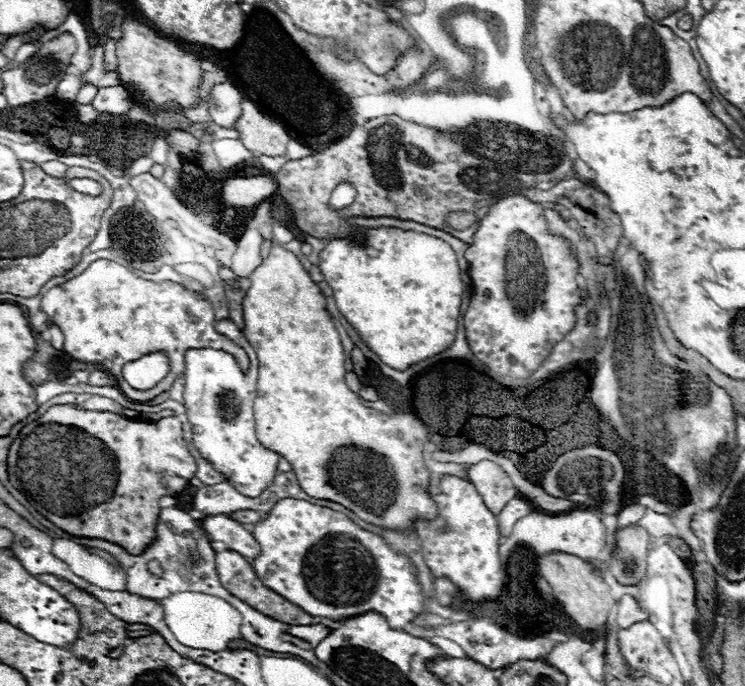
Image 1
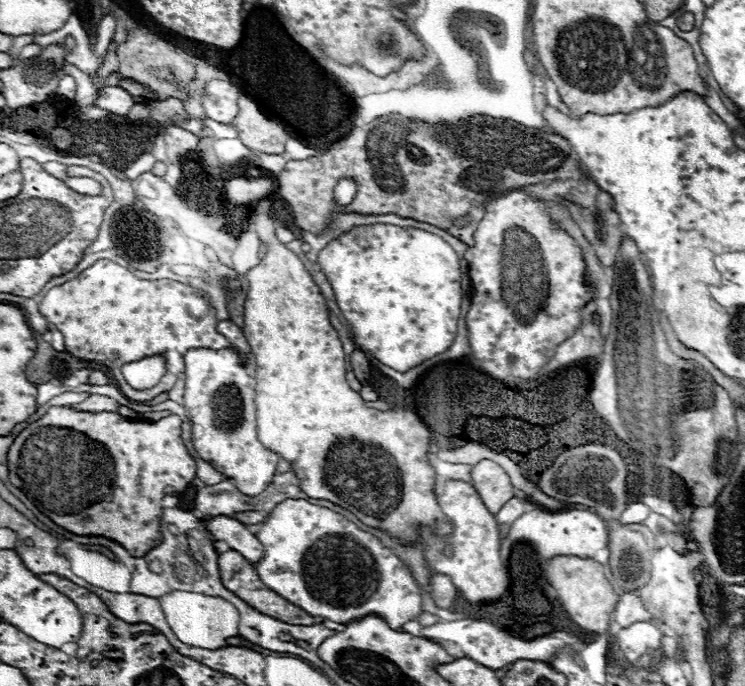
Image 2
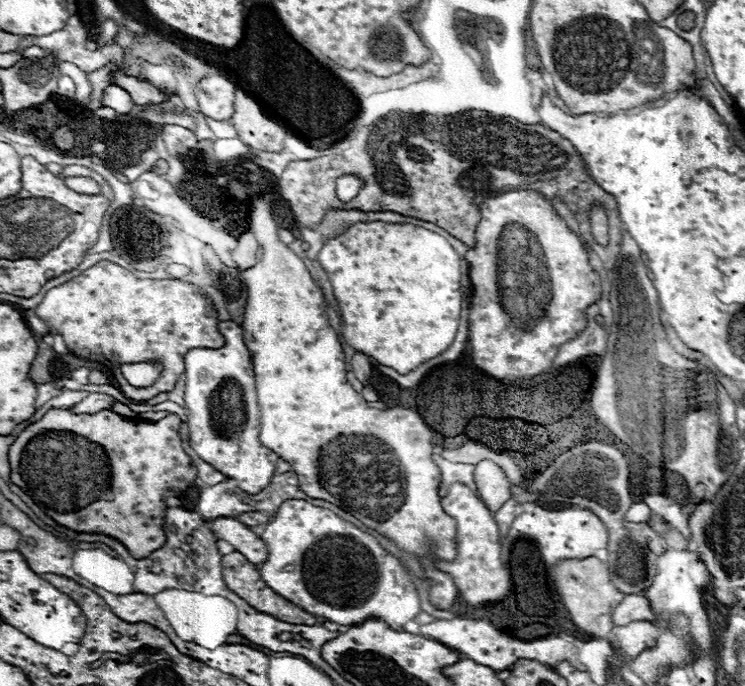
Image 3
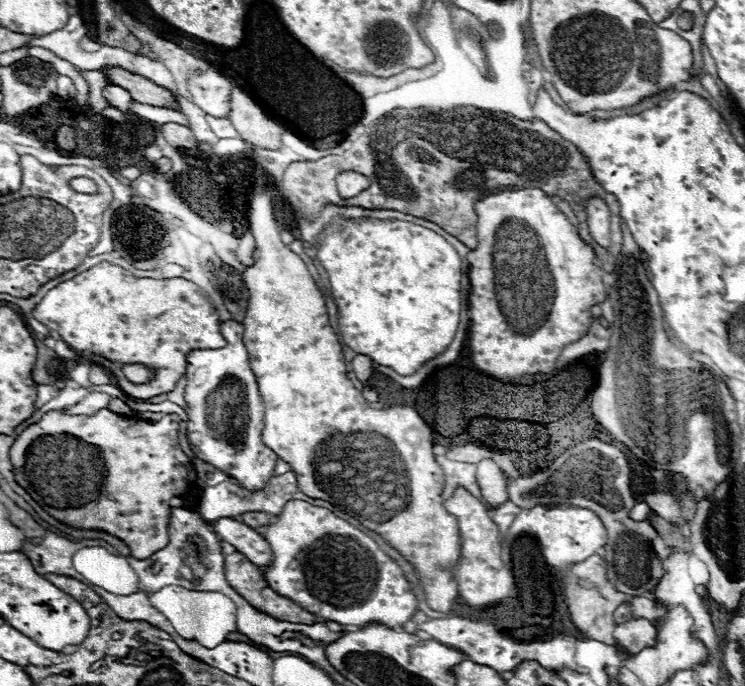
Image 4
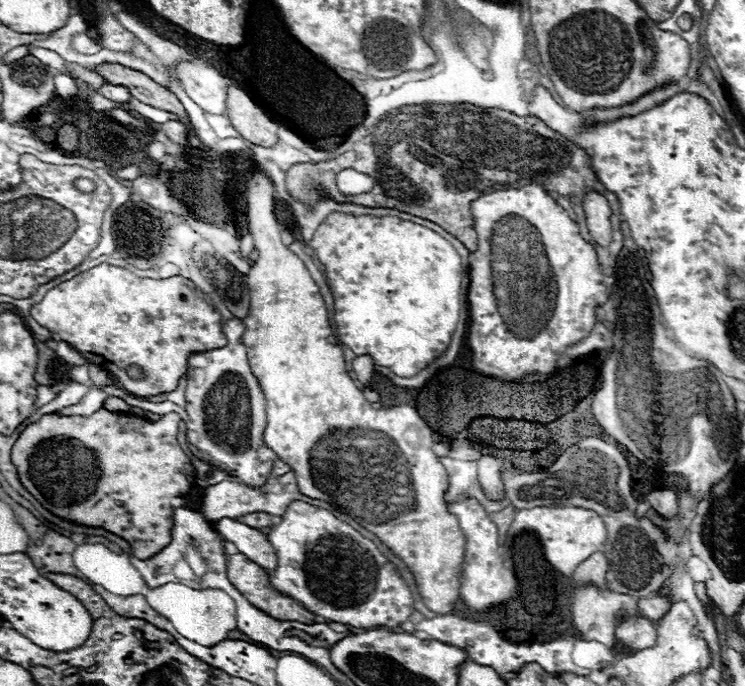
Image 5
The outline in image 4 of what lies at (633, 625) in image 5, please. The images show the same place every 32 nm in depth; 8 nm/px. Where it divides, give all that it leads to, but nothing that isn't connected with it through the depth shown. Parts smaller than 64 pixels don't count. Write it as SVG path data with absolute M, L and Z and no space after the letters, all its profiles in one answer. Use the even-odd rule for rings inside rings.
M630 620L620 626L620 650L628 656L636 656L644 648L656 644L658 630L650 620Z

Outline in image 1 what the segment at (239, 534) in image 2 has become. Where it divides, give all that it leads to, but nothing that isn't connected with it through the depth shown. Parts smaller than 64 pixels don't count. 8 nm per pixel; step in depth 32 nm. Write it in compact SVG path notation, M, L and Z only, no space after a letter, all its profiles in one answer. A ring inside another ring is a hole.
M226 514L206 516L200 520L204 532L214 542L224 542L228 550L242 554L244 558L252 560L260 552L260 544L252 538L252 534L236 520Z

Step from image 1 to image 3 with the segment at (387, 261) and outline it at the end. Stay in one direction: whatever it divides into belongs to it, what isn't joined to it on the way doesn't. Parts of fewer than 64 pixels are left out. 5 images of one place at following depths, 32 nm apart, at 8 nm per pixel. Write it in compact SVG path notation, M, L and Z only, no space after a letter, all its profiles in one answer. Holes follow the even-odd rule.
M370 222L354 224L338 238L324 244L318 262L328 274L340 306L344 338L356 350L400 374L414 370L428 358L442 354L454 340L460 318L460 256L438 234L412 226Z

